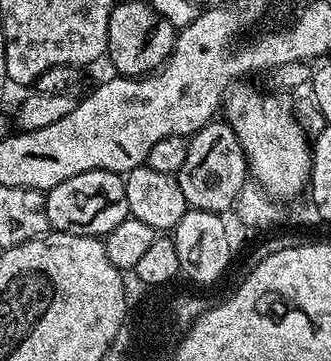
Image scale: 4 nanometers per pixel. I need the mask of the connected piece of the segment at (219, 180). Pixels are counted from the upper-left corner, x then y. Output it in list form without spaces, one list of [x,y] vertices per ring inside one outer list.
[[[216,118],[191,135],[177,179],[188,209],[227,214],[230,208],[232,211],[236,207],[239,195],[248,187],[249,173],[245,150],[241,150],[241,142],[226,119]]]

